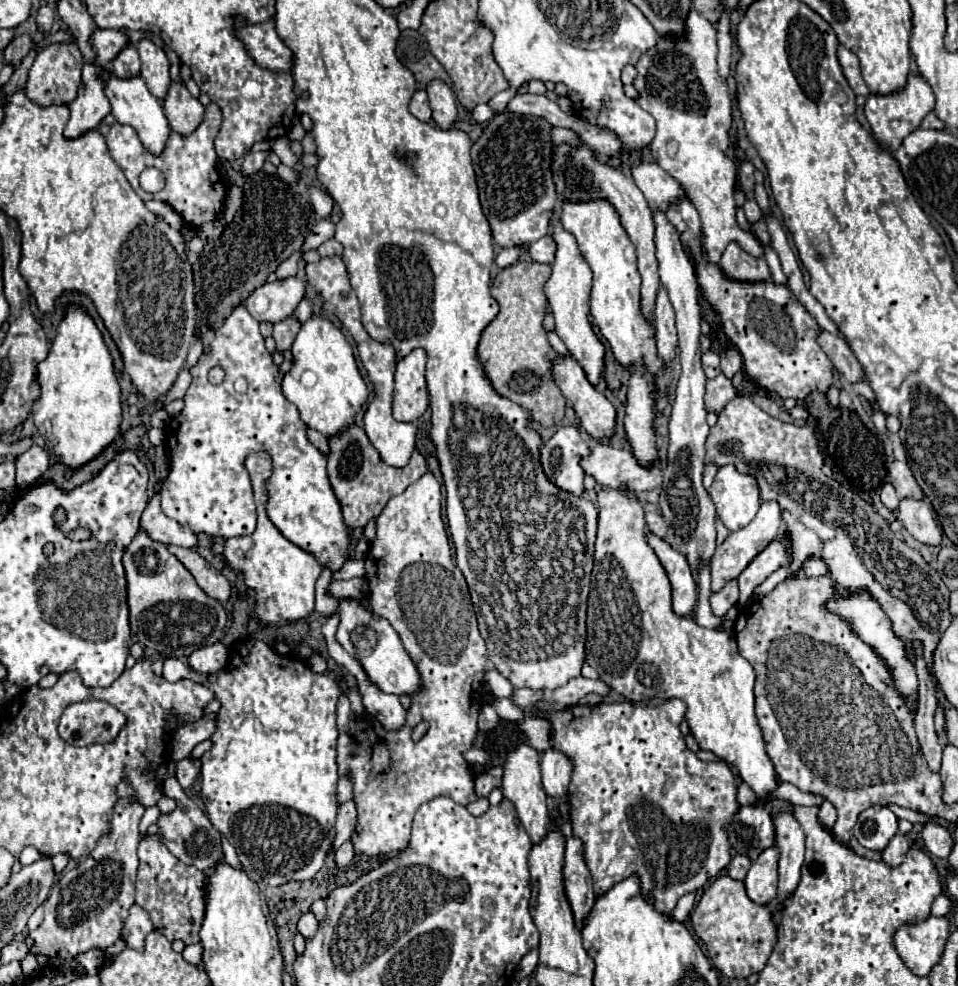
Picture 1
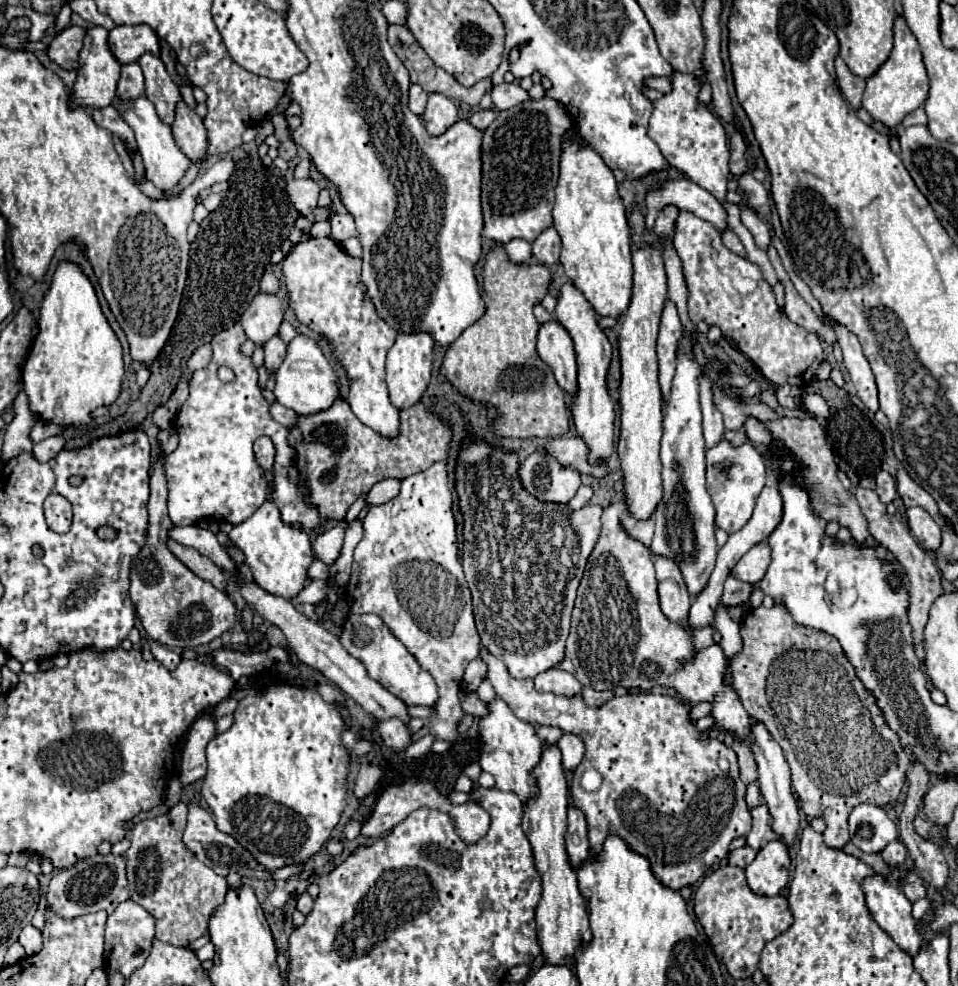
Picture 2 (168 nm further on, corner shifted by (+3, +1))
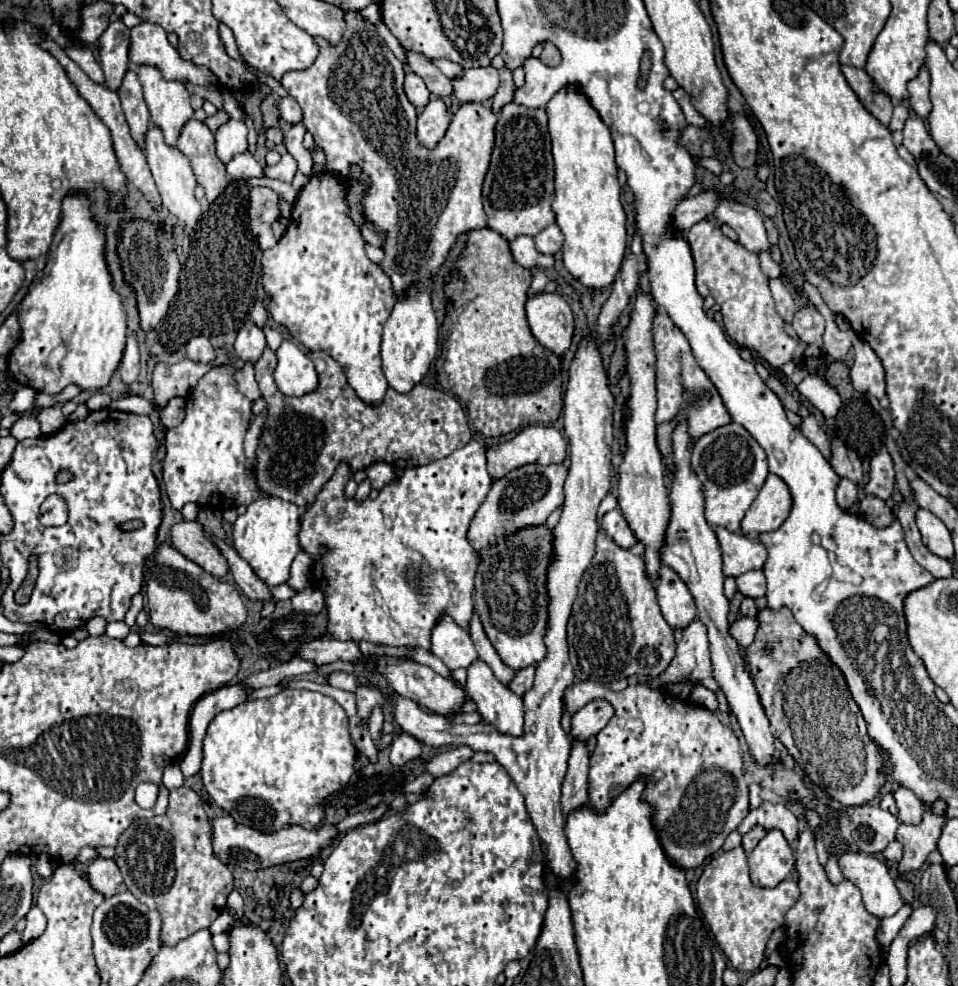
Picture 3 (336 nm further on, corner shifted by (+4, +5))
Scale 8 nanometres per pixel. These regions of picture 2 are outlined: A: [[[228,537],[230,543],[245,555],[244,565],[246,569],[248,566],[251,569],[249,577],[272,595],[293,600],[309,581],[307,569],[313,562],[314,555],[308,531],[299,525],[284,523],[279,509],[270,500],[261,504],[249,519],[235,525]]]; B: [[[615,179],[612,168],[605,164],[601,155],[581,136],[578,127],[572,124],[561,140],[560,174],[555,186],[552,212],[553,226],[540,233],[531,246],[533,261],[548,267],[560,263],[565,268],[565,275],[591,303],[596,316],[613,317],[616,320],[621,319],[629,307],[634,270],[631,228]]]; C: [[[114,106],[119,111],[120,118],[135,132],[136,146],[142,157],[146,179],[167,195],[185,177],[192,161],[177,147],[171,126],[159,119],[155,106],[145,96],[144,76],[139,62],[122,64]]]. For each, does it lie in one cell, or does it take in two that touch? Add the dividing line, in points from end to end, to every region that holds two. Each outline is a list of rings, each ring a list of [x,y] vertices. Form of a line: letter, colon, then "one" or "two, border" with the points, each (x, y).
A: one
B: two, border (552, 226), (558, 233), (561, 241), (559, 262)
C: two, border (144, 96), (140, 95), (133, 99), (115, 101)

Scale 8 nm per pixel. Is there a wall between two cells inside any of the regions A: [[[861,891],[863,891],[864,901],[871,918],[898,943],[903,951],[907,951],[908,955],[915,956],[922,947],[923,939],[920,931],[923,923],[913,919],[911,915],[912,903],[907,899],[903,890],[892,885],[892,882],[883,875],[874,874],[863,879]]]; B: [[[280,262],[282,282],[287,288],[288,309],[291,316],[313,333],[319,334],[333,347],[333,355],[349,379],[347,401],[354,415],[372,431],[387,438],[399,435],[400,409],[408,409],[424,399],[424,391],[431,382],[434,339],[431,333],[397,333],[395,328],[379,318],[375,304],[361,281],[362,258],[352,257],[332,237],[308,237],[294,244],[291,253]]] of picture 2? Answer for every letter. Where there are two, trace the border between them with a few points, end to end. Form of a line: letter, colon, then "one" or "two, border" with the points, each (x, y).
A: one
B: two, border (398, 334), (386, 351), (385, 384), (388, 399), (399, 409)

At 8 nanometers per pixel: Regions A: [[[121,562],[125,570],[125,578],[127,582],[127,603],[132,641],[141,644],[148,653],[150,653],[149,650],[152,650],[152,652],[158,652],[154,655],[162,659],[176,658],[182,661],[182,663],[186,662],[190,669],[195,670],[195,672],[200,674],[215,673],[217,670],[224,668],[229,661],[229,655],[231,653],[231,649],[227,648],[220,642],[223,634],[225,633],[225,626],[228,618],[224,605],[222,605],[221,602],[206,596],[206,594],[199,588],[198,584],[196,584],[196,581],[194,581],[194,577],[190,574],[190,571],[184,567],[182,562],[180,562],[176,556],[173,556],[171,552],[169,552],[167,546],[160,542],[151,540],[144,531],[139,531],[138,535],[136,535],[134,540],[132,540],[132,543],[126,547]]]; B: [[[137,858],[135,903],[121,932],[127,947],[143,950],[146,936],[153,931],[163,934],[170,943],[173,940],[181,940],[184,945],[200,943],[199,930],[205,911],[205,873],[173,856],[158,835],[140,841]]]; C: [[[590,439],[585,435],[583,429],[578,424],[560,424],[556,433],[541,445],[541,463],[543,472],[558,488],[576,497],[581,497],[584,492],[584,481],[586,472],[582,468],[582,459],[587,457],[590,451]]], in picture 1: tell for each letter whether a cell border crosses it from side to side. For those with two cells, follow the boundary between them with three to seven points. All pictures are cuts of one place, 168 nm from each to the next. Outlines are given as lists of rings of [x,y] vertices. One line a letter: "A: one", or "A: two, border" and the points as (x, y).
A: two, border (219, 641), (198, 648), (186, 661)
B: two, border (135, 903), (147, 913), (154, 930)
C: one

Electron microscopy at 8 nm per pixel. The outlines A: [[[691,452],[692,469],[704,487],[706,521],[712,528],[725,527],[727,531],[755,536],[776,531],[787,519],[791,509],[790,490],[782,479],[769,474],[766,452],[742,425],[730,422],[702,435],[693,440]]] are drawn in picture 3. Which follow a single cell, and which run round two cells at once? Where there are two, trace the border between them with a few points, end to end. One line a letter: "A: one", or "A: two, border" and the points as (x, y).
A: two, border (769, 474), (741, 518), (740, 531)

